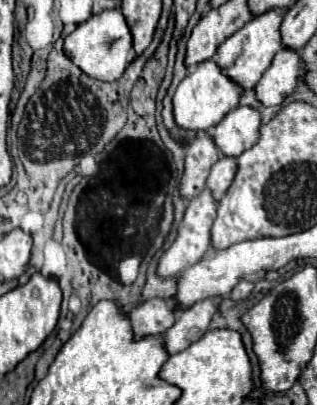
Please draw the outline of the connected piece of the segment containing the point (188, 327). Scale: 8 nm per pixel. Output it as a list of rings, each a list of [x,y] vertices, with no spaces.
[[[219,297],[203,299],[203,301],[195,303],[195,305],[189,307],[189,309],[177,311],[175,325],[169,327],[169,329],[161,335],[163,345],[165,345],[165,351],[167,351],[169,355],[175,355],[175,353],[187,349],[191,343],[199,341],[199,339],[203,337],[203,333],[207,331],[209,321],[211,321],[213,313],[217,311],[219,301],[221,301]]]

